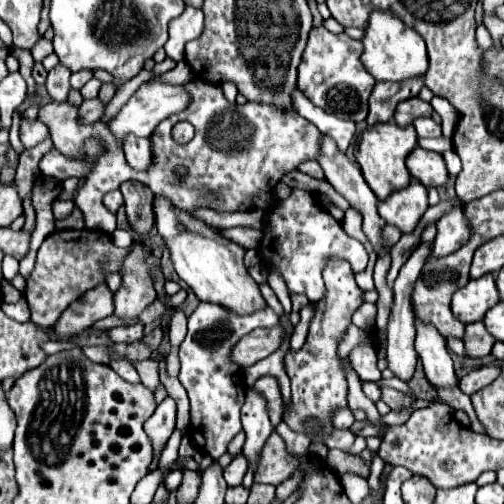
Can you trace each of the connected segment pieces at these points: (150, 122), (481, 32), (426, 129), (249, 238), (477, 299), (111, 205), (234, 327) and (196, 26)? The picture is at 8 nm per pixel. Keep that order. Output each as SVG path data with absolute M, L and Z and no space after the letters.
M146 82L142 84L134 96L120 108L120 112L108 122L108 130L114 134L116 142L120 146L124 146L126 136L134 134L136 138L148 138L154 128L168 118L172 112L180 112L180 108L184 108L184 104L188 104L188 94L184 92L182 86L170 86L170 84L160 84L160 82Z
M483 23L476 28L476 41L484 51L492 46L492 38Z
M416 118L414 128L416 128L420 138L436 138L442 134L440 124L436 124L432 118Z
M226 228L226 230L218 230L226 240L234 240L238 246L242 248L256 248L260 242L260 230L256 228Z
M484 274L478 280L470 280L452 296L452 312L460 322L470 324L484 320L484 314L498 302L496 280L492 274Z
M116 190L116 192L108 192L104 196L104 206L110 210L110 212L116 212L120 206L122 206L122 192Z
M200 304L188 318L188 334L178 348L178 378L190 398L190 436L214 460L226 452L228 442L242 430L240 408L246 394L240 366L232 360L232 348L244 334L272 324L278 324L278 316L270 308L256 312L256 316L232 316L226 308Z
M186 6L184 14L170 22L170 28L168 28L170 38L164 44L166 56L172 58L174 62L183 60L185 58L185 53L183 52L186 43L199 37L202 34L202 28L204 28L204 14L202 14L202 10Z

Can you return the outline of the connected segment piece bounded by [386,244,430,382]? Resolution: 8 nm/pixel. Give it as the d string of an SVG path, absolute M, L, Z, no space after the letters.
M420 244L412 256L408 258L408 262L400 268L400 274L394 282L394 306L392 306L392 314L390 314L390 322L388 322L388 346L386 346L386 360L388 360L388 368L404 382L408 382L412 378L412 370L416 370L416 362L418 362L418 354L414 347L416 329L415 314L410 302L410 292L412 292L412 284L418 278L424 260L428 256L430 244Z

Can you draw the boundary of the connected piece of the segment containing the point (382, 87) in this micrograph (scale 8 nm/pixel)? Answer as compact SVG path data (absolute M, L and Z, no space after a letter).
M408 78L402 82L376 82L370 94L370 114L366 122L376 124L376 122L392 120L396 106L402 100L418 96L422 86L424 86L424 78Z

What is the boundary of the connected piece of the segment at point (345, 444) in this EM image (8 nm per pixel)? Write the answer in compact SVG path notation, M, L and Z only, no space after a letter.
M334 430L332 436L326 438L326 446L328 448L340 448L342 452L349 453L354 440L356 440L356 436L350 430Z

